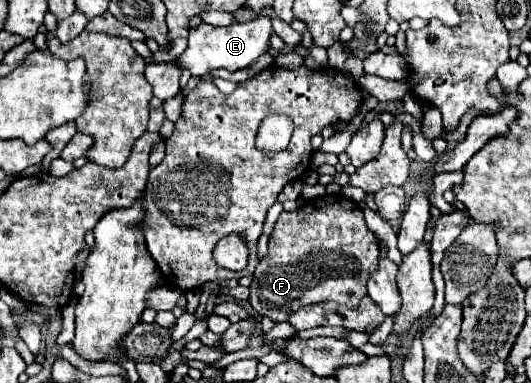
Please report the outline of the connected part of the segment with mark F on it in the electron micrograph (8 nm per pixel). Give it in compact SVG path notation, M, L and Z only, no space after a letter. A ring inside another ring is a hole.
M325 194L307 200L295 212L281 214L269 240L269 252L257 264L257 270L253 274L249 302L261 316L267 316L275 322L285 322L293 312L315 302L335 302L339 306L355 310L361 298L367 294L367 282L375 272L375 266L379 266L379 242L375 234L365 226L359 204L341 194L335 196Z

